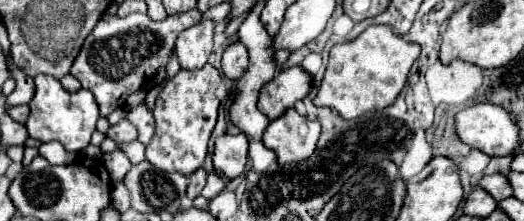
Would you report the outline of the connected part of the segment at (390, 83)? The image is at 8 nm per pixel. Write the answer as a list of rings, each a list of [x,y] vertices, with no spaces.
[[[370,26],[356,40],[338,44],[330,50],[330,62],[322,78],[316,106],[334,108],[342,118],[356,118],[364,112],[376,112],[390,106],[406,84],[414,60],[420,56],[420,46],[396,36],[392,28]]]

